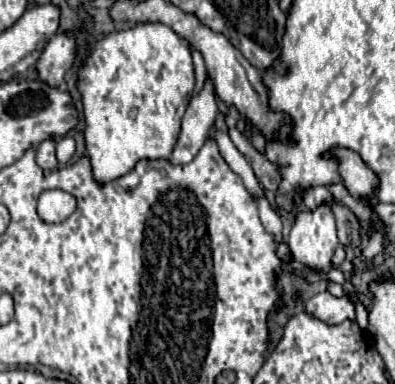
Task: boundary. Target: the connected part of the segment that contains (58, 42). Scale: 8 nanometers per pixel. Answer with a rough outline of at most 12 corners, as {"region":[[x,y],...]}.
{"region":[[55,34],[35,64],[37,80],[61,86],[75,60],[73,36]]}

